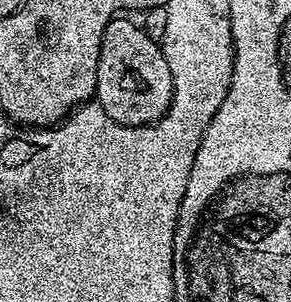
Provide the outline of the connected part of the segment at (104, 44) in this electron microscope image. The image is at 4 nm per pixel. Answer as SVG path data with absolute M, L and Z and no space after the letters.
M125 19L110 21L105 28L105 34L101 36L95 101L116 125L152 125L165 116L169 104L173 102L173 72L171 67L167 67L164 48L158 42L152 41L138 22L136 25L133 21L121 20Z

